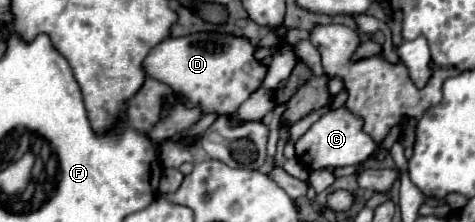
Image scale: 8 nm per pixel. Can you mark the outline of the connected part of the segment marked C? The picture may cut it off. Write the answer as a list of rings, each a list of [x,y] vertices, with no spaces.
[[[346,106],[324,114],[318,122],[314,122],[308,132],[296,142],[296,158],[310,170],[316,168],[338,168],[338,166],[354,166],[368,160],[378,144],[362,130],[364,122],[356,114],[352,114]]]

